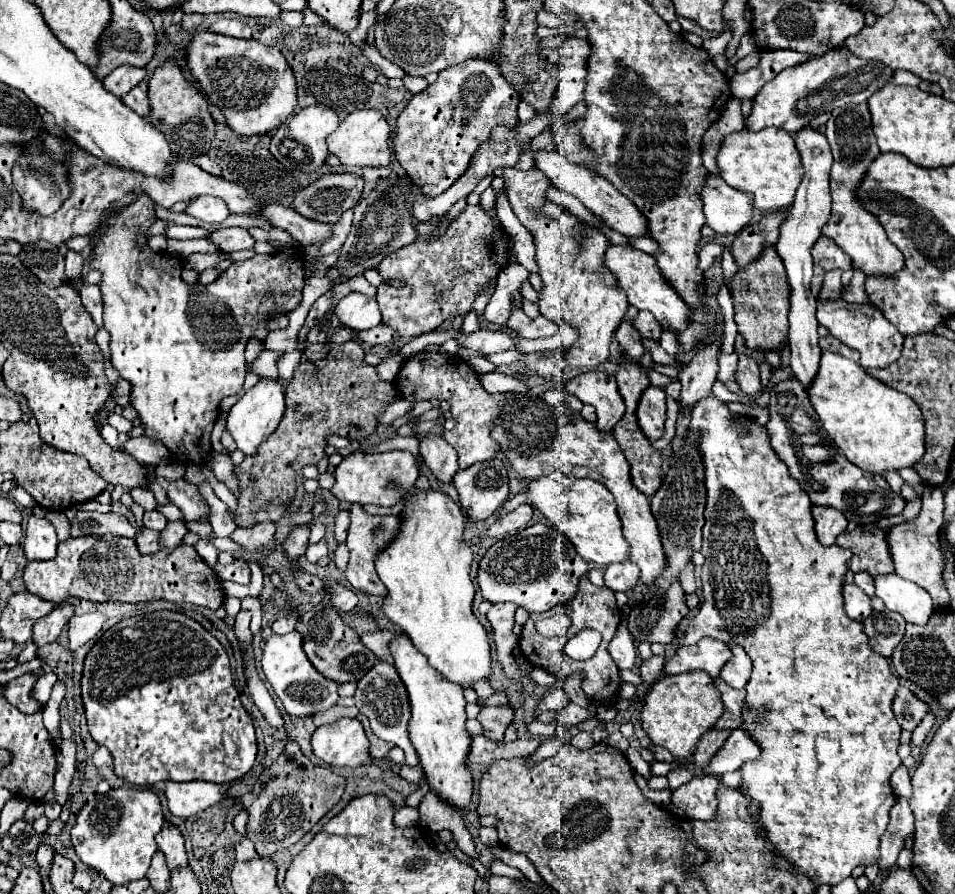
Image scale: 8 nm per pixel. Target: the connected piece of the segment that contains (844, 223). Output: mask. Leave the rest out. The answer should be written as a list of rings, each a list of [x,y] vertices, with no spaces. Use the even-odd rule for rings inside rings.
[[[867,103],[863,105],[849,105],[831,111],[827,121],[827,141],[833,151],[833,169],[831,169],[831,197],[833,209],[827,225],[823,227],[823,235],[831,237],[853,261],[853,267],[863,271],[867,277],[883,275],[891,277],[893,273],[905,267],[905,259],[901,251],[887,239],[885,229],[867,213],[859,201],[855,201],[855,185],[859,185],[859,177],[867,171],[867,165],[881,153],[871,129],[871,113]]]

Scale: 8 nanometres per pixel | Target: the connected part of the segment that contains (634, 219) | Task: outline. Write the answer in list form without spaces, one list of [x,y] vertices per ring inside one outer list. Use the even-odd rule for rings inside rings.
[[[539,149],[533,153],[533,161],[535,161],[535,167],[545,173],[559,189],[575,195],[579,201],[585,203],[587,209],[591,209],[595,215],[603,217],[607,221],[607,225],[627,237],[631,235],[637,235],[637,237],[643,237],[647,233],[647,223],[645,223],[645,217],[639,213],[639,209],[635,209],[635,205],[623,197],[607,179],[599,177],[597,173],[593,173],[591,169],[583,167],[583,165],[577,165],[573,161],[567,159],[567,155],[559,153],[559,151],[547,151],[547,149]]]

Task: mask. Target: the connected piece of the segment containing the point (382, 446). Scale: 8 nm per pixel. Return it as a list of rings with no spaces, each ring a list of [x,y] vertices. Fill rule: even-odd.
[[[397,435],[394,438],[383,441],[380,444],[370,446],[368,448],[360,448],[358,451],[363,453],[382,453],[392,450],[404,450],[409,451],[414,457],[420,455],[419,441],[415,435],[409,437],[403,437]]]

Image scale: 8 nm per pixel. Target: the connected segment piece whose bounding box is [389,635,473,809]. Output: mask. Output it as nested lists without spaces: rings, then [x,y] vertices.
[[[395,637],[389,643],[389,651],[393,657],[393,667],[397,669],[411,703],[411,719],[407,725],[409,739],[419,755],[421,767],[427,775],[429,787],[447,803],[457,809],[465,809],[471,801],[473,793],[473,777],[467,771],[467,753],[471,737],[465,731],[465,699],[463,687],[447,681],[437,669],[427,663],[427,657],[419,653],[419,649],[411,643],[409,637]]]

